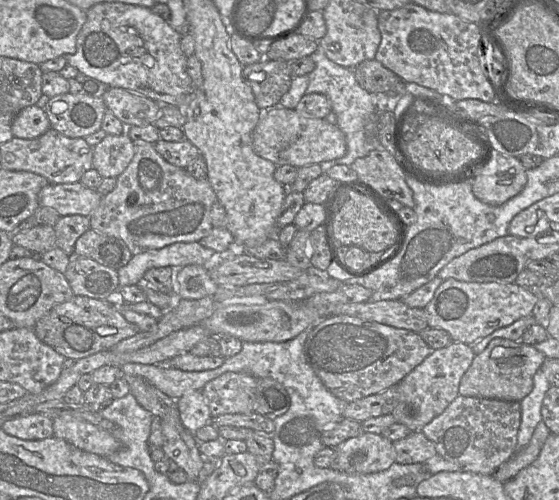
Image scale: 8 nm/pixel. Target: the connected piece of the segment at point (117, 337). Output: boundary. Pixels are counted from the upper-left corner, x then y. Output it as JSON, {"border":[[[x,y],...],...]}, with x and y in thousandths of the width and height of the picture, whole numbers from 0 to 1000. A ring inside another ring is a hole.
{"border":[[[131,592],[125,600],[97,612],[72,636],[59,656],[66,676],[89,692],[120,722],[136,722],[202,694],[250,664],[225,642],[216,614],[200,602],[174,600],[154,592]]]}

